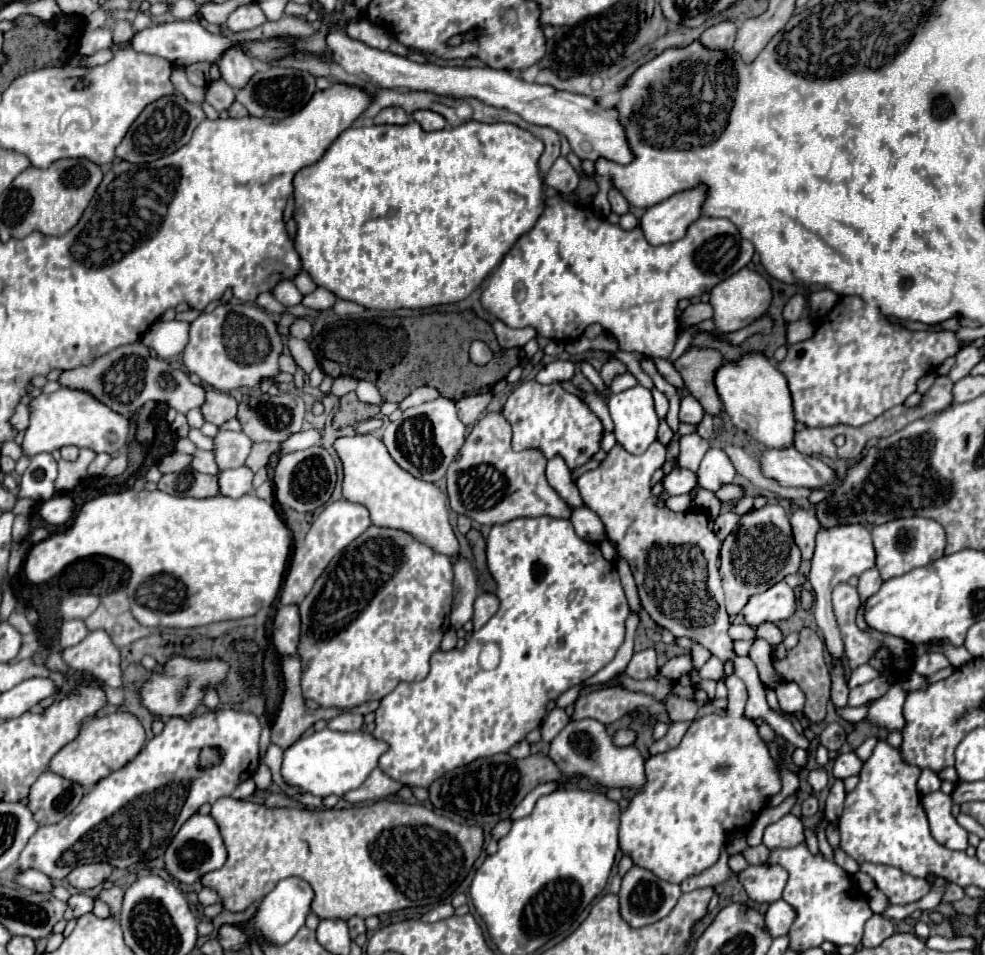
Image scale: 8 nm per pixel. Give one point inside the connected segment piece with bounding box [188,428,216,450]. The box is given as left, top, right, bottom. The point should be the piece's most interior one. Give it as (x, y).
(196, 436)

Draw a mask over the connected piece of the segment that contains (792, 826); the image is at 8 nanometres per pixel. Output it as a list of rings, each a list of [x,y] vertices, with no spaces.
[[[786,814],[782,820],[770,824],[764,830],[764,844],[770,850],[774,850],[774,848],[792,848],[792,846],[806,844],[802,820],[796,818],[794,814]]]

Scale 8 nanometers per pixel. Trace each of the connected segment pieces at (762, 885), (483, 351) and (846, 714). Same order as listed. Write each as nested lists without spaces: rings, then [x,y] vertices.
[[[758,864],[748,866],[738,874],[740,882],[744,884],[750,900],[762,902],[776,902],[782,898],[784,886],[788,882],[788,874],[778,864]]]
[[[472,342],[470,346],[470,358],[476,362],[476,364],[486,364],[492,360],[492,350],[484,344],[484,342]]]
[[[868,702],[868,704],[864,704],[864,706],[858,706],[858,708],[850,708],[850,706],[846,706],[846,708],[838,708],[838,714],[846,720],[846,722],[852,722],[852,724],[856,724],[856,722],[860,722],[862,718],[866,718],[866,712],[868,712],[868,708],[870,708],[870,704],[872,702]]]

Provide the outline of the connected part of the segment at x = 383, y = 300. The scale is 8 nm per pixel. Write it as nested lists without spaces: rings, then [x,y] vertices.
[[[408,122],[402,126],[352,126],[344,130],[316,164],[302,168],[294,176],[294,220],[298,226],[298,242],[294,238],[294,248],[300,254],[304,272],[312,276],[316,286],[330,290],[340,300],[350,300],[364,308],[430,308],[436,304],[464,300],[488,278],[488,274],[498,266],[502,256],[524,232],[528,232],[528,228],[532,228],[532,224],[536,224],[540,212],[544,210],[542,180],[538,172],[538,158],[542,150],[544,144],[538,138],[534,138],[528,130],[522,130],[516,124],[508,122],[466,122],[456,128],[444,128],[438,132],[424,132],[418,122]]]

